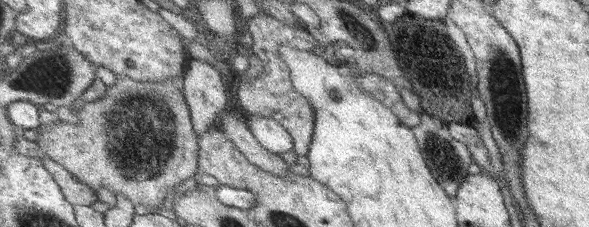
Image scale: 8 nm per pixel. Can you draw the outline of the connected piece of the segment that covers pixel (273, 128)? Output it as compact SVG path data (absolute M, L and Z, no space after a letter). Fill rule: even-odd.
M260 115L246 116L254 136L270 151L284 154L294 150L293 136L285 126L273 118Z

